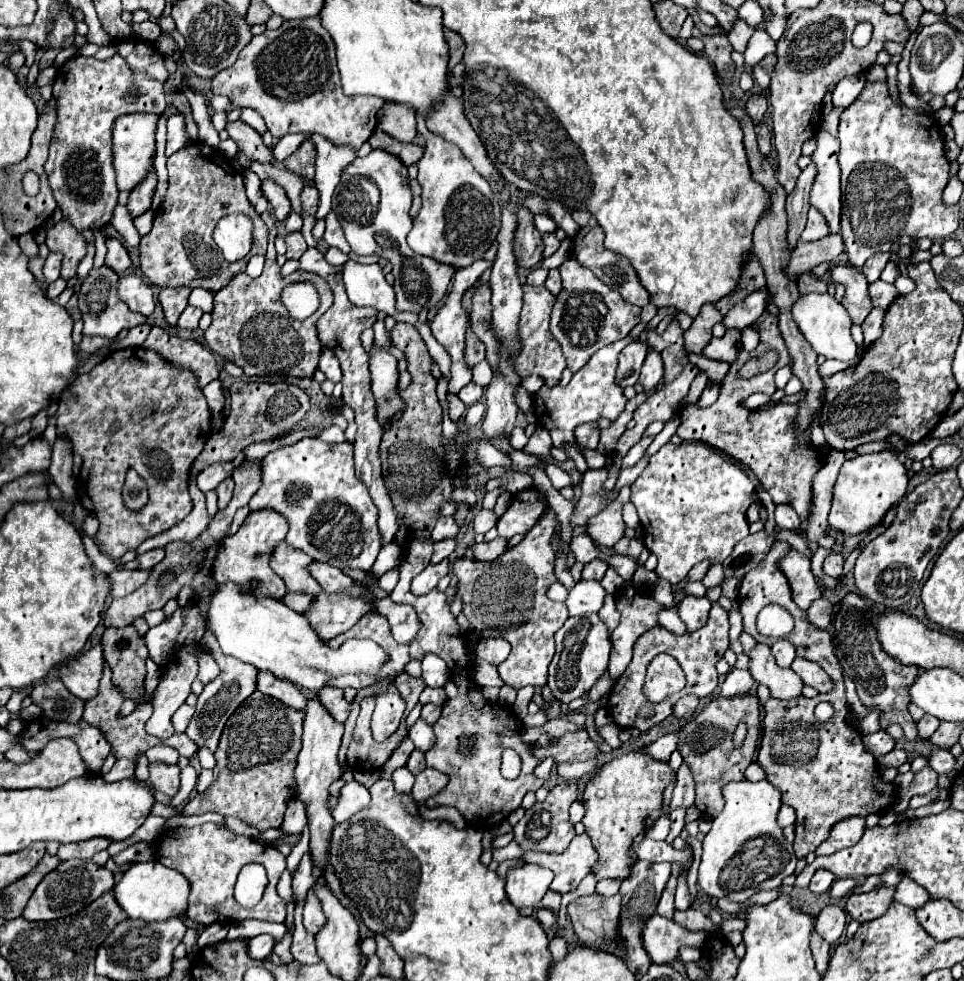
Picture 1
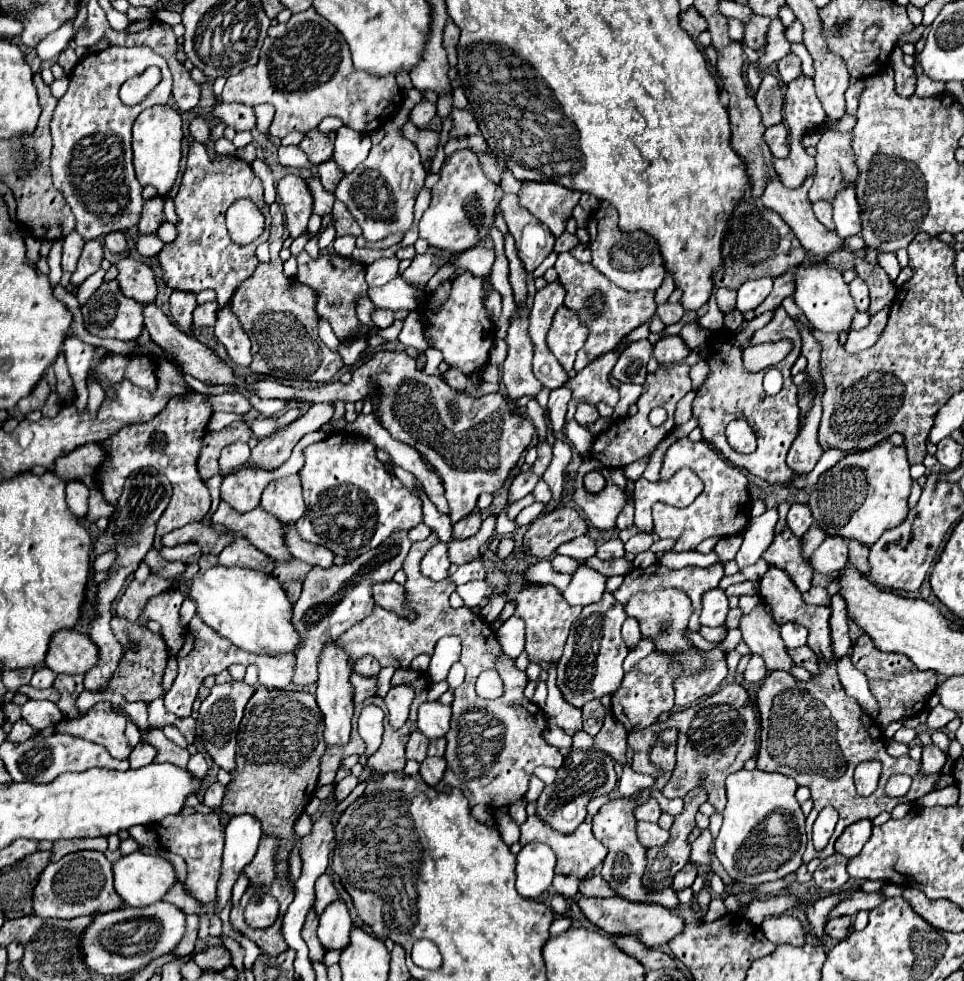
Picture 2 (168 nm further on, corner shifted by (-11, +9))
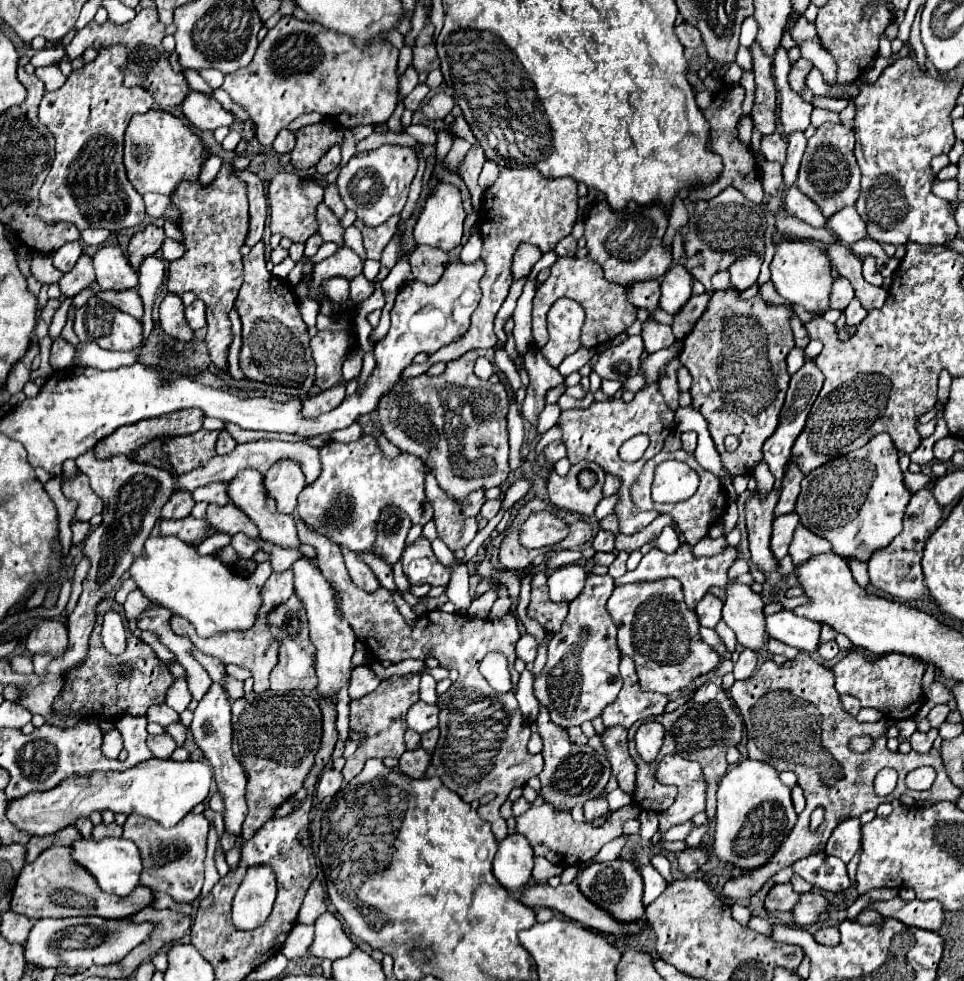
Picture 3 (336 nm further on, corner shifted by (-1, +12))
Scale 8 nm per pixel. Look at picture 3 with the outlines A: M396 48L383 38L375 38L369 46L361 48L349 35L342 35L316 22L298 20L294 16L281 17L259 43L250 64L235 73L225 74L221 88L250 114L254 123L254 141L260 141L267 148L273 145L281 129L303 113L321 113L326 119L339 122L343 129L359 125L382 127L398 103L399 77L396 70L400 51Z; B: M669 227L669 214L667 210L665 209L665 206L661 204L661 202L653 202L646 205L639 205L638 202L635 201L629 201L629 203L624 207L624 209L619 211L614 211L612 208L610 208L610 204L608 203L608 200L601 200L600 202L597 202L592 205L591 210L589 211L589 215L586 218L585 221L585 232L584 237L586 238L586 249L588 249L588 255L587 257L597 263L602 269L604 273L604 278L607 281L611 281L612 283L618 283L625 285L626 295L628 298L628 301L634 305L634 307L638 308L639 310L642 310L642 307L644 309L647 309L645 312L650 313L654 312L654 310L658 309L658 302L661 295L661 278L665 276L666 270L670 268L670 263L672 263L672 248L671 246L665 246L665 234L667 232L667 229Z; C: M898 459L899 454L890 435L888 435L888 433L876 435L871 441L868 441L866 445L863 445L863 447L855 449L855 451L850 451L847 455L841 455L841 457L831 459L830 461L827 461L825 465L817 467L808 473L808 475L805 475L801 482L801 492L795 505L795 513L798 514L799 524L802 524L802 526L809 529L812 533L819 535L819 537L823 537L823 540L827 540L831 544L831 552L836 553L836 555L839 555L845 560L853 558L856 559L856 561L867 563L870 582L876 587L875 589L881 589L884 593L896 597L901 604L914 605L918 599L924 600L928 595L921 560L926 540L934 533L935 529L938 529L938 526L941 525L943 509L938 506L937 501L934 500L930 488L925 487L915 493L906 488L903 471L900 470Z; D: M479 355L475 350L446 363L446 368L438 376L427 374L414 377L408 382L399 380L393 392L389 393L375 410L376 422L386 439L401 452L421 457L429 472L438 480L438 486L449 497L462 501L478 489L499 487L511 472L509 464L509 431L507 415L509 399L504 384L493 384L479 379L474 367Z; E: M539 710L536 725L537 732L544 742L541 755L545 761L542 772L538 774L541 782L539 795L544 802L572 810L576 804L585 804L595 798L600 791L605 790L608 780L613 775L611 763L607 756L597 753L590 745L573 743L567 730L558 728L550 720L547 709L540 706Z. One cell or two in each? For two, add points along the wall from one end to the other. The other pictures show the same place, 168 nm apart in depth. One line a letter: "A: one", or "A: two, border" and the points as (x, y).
A: one
B: two, border (659, 279), (650, 277), (644, 280), (636, 280), (625, 286)
C: two, border (913, 493), (904, 509), (902, 530), (887, 545), (875, 552), (867, 562)
D: one
E: one

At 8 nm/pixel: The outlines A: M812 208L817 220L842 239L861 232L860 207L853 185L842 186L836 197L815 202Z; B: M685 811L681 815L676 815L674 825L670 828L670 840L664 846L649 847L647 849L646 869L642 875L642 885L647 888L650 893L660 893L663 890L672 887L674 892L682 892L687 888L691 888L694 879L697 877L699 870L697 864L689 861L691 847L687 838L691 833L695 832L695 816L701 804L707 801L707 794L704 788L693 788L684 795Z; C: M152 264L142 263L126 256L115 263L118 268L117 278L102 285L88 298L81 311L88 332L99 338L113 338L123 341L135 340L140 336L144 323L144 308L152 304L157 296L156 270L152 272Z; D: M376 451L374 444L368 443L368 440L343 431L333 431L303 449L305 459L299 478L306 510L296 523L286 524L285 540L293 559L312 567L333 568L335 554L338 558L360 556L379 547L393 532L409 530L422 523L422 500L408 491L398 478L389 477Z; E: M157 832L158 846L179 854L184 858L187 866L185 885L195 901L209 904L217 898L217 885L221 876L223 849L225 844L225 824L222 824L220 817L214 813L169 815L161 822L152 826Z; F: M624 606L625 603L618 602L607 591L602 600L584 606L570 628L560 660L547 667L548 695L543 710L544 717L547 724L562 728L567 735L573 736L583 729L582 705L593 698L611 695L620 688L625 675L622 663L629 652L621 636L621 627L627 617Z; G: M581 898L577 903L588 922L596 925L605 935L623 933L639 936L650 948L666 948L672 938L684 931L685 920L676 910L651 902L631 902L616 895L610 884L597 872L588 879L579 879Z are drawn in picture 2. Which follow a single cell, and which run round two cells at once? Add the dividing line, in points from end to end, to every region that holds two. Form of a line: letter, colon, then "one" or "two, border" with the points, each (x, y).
A: two, border (830, 200), (832, 215), (835, 230)
B: two, border (689, 861), (672, 877), (671, 886)
C: two, border (117, 278), (119, 289), (128, 297), (136, 299), (144, 305)
D: two, border (295, 523), (294, 527), (300, 536), (317, 545), (327, 547), (334, 554)
E: one
F: two, border (555, 663), (556, 684), (559, 691), (567, 701), (580, 709)
G: two, border (617, 895), (609, 897), (581, 896)

